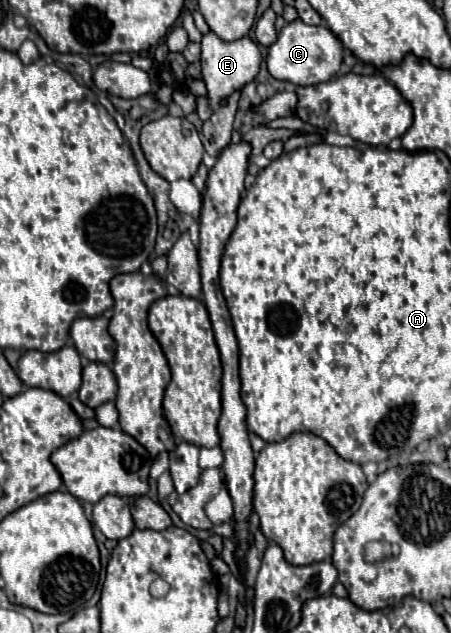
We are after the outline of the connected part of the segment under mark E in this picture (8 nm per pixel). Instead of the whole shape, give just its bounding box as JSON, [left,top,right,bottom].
[201,30,263,106]

